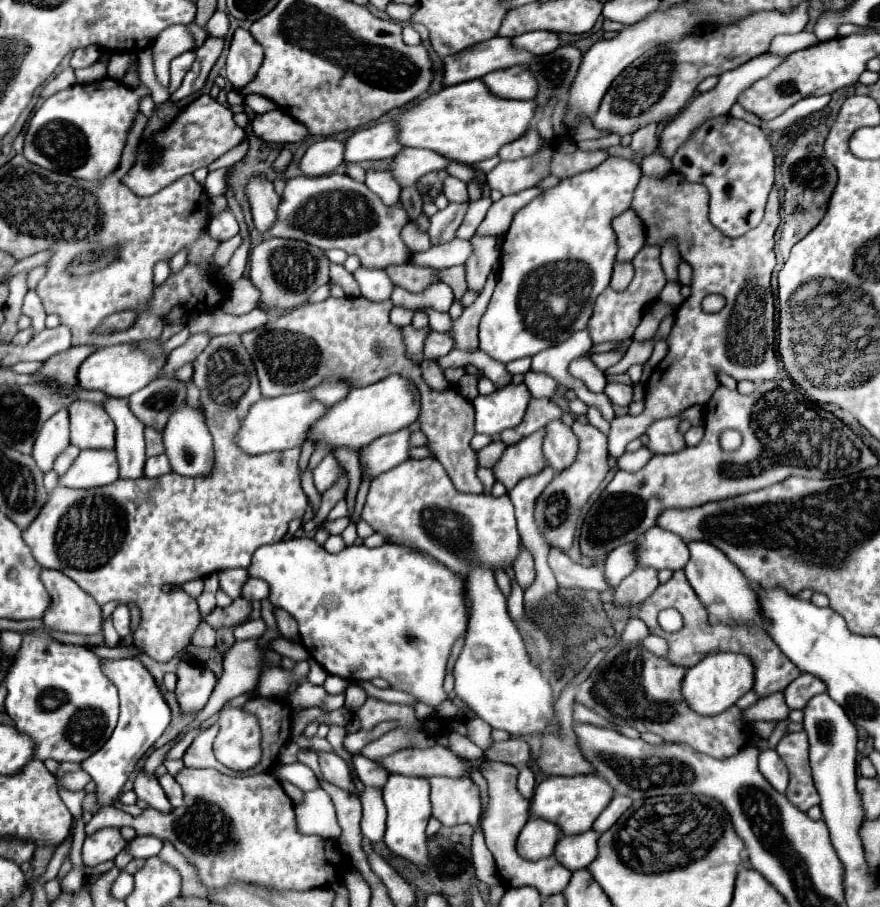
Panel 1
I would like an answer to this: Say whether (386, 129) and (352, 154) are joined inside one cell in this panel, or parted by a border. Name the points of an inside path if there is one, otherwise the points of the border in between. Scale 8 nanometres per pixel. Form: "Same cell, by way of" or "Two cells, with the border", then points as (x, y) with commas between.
Same cell, by way of (369, 149)

